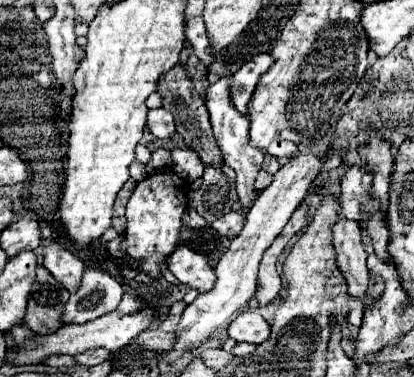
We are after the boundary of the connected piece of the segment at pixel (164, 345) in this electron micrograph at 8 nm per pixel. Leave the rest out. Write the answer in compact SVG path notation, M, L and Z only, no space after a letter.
M184 302L174 306L174 314L170 314L170 320L164 320L154 330L144 330L136 338L138 344L144 348L150 348L150 350L158 350L158 352L172 350L172 346L176 344L176 326L178 326L178 320L180 320L180 314L184 308L186 308Z

